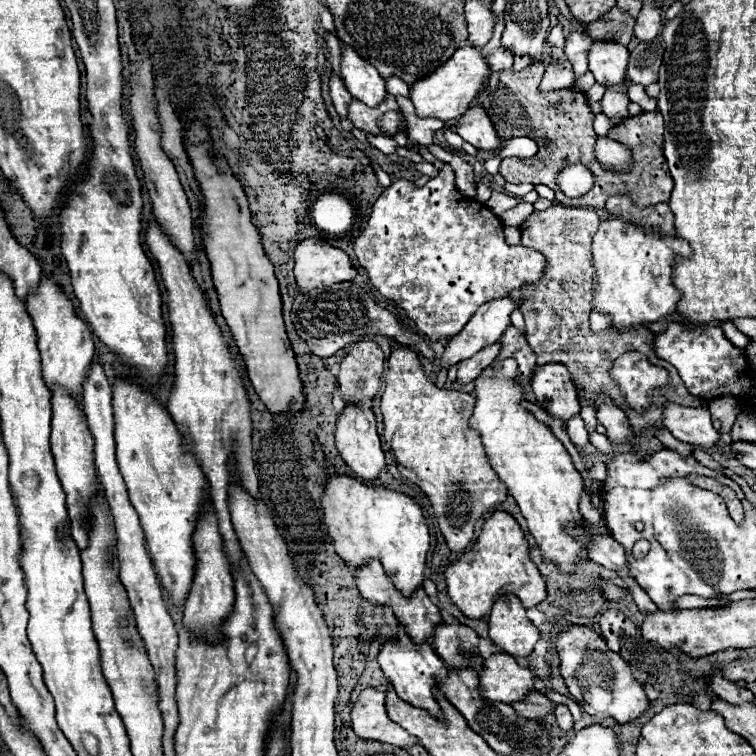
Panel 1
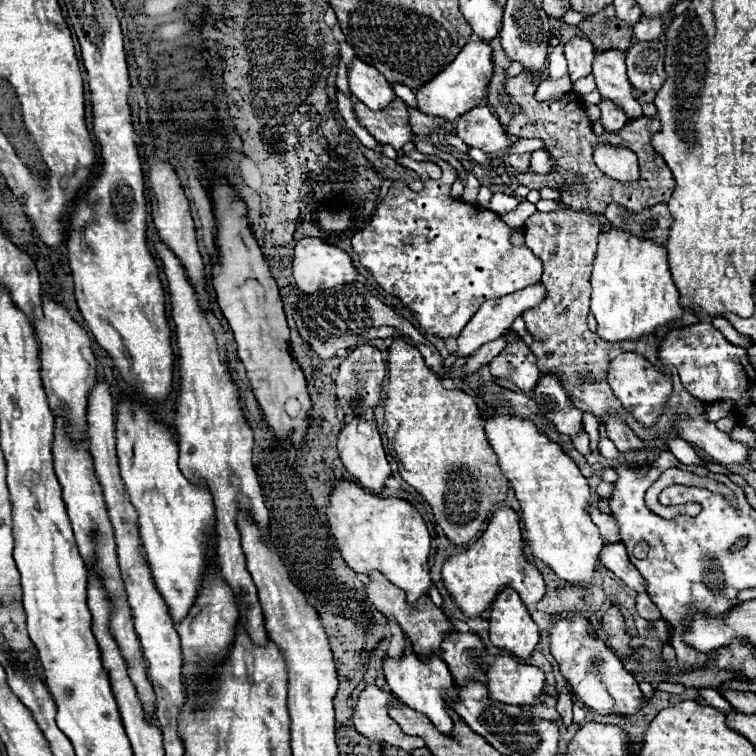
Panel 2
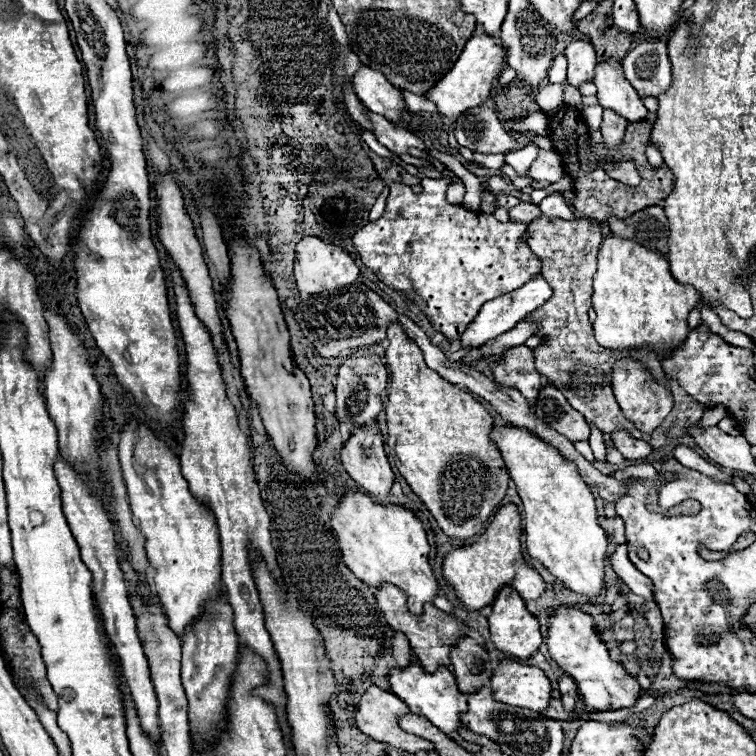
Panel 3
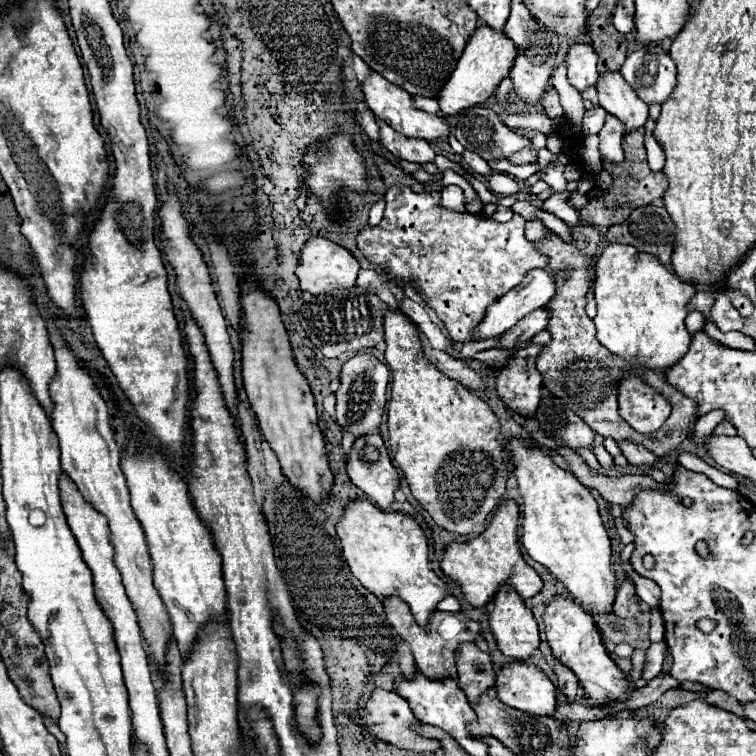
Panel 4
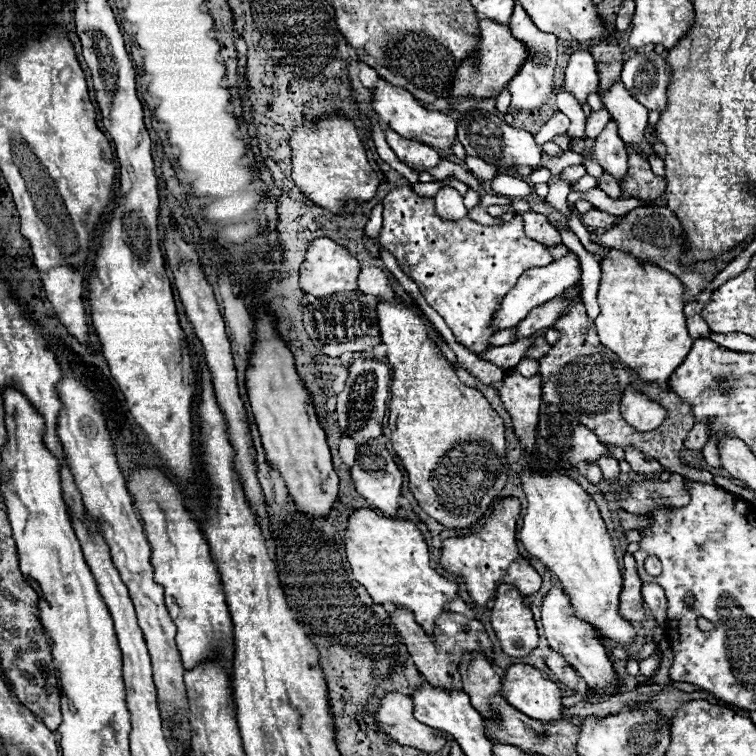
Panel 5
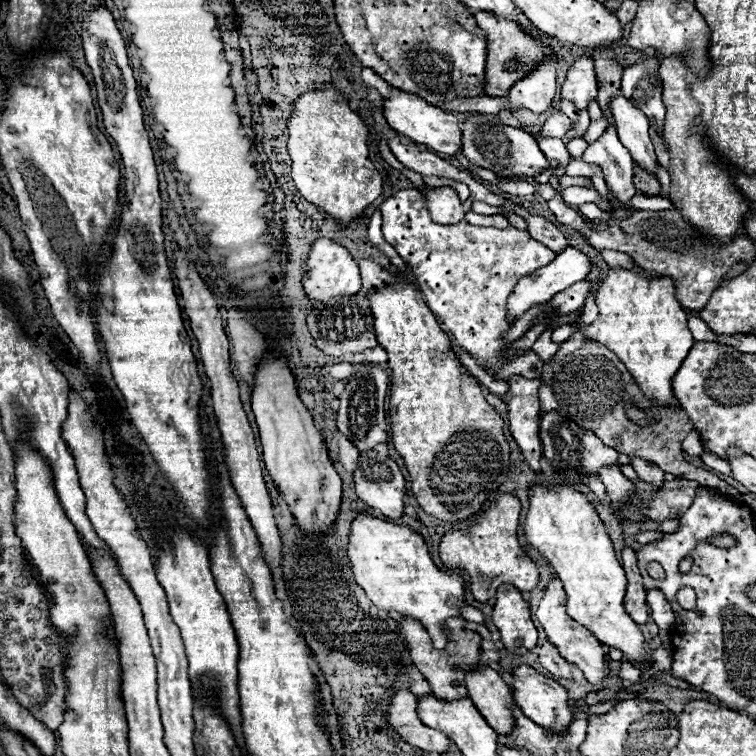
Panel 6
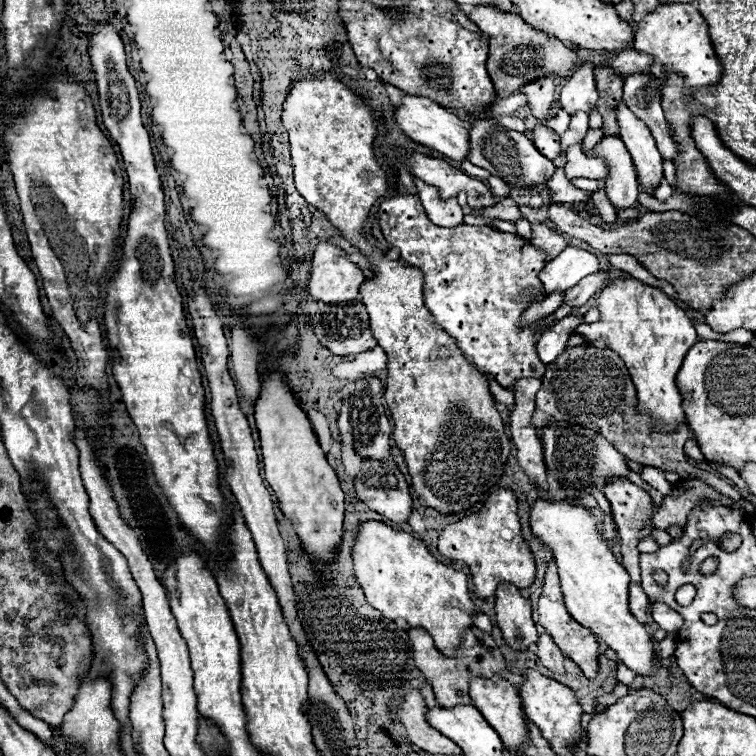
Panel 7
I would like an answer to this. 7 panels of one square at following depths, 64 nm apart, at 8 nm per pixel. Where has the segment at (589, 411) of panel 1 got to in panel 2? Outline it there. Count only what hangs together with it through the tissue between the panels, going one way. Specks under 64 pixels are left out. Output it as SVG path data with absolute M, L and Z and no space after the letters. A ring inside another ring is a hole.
M586 412L582 420L584 420L584 428L586 428L588 436L590 436L590 448L592 448L594 454L598 454L598 440L600 440L600 434L598 434L598 420L596 420L590 412Z

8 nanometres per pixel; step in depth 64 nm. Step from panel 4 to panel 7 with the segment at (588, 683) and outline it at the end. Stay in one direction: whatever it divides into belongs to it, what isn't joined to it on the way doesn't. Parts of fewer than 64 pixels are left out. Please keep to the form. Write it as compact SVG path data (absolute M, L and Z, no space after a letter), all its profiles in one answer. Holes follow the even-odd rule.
M554 560L548 562L548 570L546 570L546 576L544 576L544 592L542 592L542 598L538 602L538 614L540 614L540 624L546 628L546 632L552 636L552 640L558 644L562 654L572 658L588 678L594 678L596 672L598 672L598 656L600 656L598 654L598 642L588 628L580 626L574 618L568 616Z

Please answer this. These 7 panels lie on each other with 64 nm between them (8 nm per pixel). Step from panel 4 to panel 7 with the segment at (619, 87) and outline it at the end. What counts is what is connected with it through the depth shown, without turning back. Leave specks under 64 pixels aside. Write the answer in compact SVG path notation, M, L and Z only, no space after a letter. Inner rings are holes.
M626 104L618 106L618 124L620 124L620 138L624 140L628 152L632 154L636 172L638 172L638 182L642 192L654 194L664 178L664 168L662 168L662 156L656 150L654 138L646 124L638 120Z

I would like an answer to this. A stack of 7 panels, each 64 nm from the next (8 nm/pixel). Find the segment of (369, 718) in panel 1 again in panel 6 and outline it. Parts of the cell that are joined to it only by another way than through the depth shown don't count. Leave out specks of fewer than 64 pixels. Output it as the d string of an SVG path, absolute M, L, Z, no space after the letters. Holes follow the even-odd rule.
M400 690L388 708L388 724L412 746L422 748L426 752L444 754L450 750L450 740L446 734L428 728L416 714L418 696L410 690Z

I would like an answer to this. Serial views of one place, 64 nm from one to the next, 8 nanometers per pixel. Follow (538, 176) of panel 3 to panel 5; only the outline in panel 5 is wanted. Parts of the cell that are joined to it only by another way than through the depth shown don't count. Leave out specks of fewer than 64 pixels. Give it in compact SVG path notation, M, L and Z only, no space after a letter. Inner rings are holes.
M558 176L550 178L548 184L550 184L550 194L546 196L546 202L548 202L556 212L560 212L562 216L572 214L568 202L566 202L566 196L568 196L568 192L570 192L570 184L562 182Z

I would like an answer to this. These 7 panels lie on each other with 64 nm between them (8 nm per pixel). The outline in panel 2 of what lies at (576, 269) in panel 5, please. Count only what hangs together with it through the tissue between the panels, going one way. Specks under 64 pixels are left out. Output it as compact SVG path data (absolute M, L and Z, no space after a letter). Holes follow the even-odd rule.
M536 282L530 288L522 288L522 290L514 292L514 294L508 294L508 296L502 296L502 298L494 298L494 300L486 300L482 304L482 308L478 308L478 312L472 316L470 324L466 324L466 328L458 336L458 350L456 350L456 354L458 356L468 356L468 354L476 352L482 344L490 342L490 340L496 340L498 336L504 336L512 328L512 322L518 316L522 316L528 308L538 306L544 298L546 298L546 288L540 282Z

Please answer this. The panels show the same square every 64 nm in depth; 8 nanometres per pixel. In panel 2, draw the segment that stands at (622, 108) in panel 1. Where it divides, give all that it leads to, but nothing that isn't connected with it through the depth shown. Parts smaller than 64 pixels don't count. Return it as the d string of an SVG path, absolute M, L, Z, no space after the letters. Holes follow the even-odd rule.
M602 100L598 106L602 110L600 122L602 122L602 126L604 126L604 130L608 134L614 134L614 132L618 132L618 130L624 128L624 124L628 122L628 118L626 118L626 114L620 108L616 108L616 104L612 104L608 100Z

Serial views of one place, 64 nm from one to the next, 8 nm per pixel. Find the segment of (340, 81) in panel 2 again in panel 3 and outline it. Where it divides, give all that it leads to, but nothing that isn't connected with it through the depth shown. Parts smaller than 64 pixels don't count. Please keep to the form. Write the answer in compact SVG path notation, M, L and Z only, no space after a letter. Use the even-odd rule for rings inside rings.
M348 86L344 88L344 100L346 100L346 108L348 108L348 114L352 116L352 120L358 122L364 130L372 132L372 124L370 124L370 120L366 116L366 108L362 106L362 102L358 100L358 96Z

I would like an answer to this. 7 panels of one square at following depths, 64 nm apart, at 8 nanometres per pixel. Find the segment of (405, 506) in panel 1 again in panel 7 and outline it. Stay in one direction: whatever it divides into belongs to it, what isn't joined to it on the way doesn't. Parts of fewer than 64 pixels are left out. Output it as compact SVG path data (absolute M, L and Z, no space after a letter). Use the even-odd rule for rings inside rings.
M368 520L360 526L352 556L356 578L376 610L388 620L404 618L410 628L424 628L440 652L450 658L456 656L464 632L474 626L476 614L464 572L438 562L422 540L406 532L396 532L376 520Z

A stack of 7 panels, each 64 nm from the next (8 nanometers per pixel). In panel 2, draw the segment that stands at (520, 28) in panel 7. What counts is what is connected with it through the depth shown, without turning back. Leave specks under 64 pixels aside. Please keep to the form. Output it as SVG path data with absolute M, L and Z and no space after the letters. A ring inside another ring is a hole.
M470 40L460 54L454 58L450 68L442 70L430 84L418 88L416 98L418 98L418 110L428 116L442 116L444 120L456 120L470 108L476 108L482 104L480 100L486 98L490 78L494 74L494 62L492 62L492 48L490 42L486 40Z

